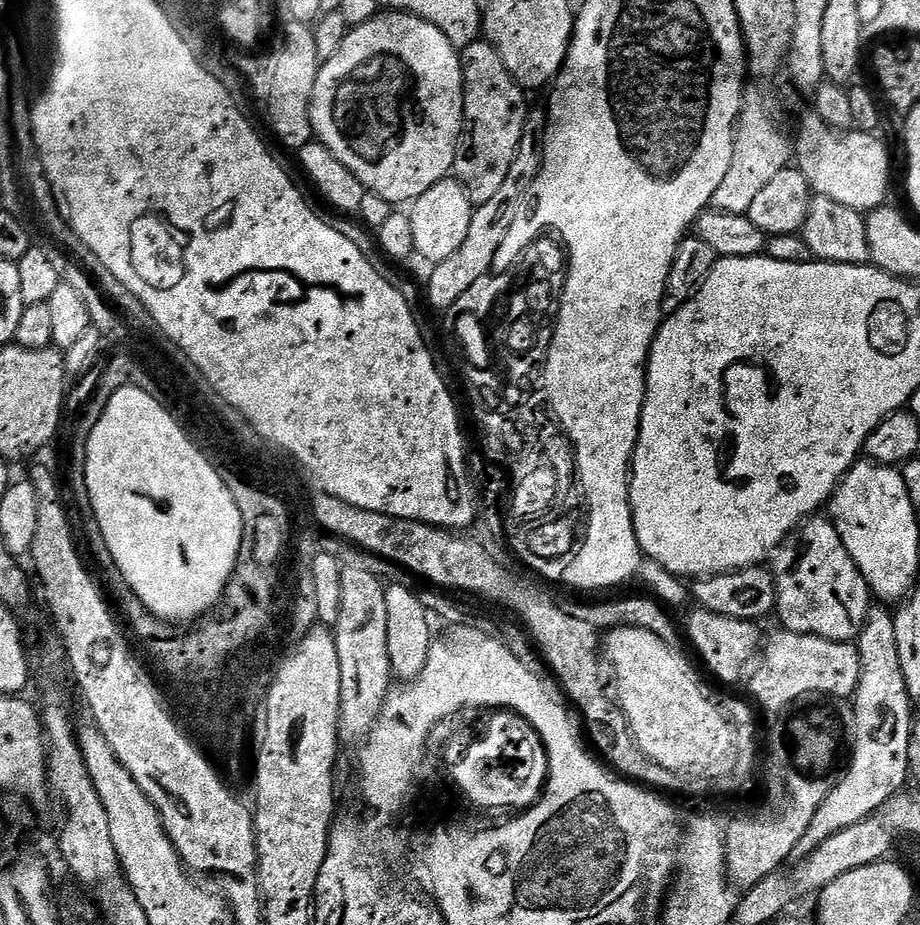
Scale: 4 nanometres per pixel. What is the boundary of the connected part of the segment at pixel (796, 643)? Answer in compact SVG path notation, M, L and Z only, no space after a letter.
M779 630L772 637L767 637L762 648L762 655L755 665L752 676L752 696L764 708L769 708L772 714L779 714L786 708L792 707L798 700L809 696L835 696L837 698L848 698L855 693L859 686L860 678L860 656L857 652L857 645L849 642L834 642L817 636L807 636L787 630Z

